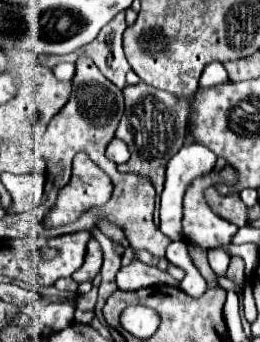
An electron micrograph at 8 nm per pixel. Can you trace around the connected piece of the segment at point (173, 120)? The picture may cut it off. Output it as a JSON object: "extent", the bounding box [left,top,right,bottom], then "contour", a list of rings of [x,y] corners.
{"extent":[115,81,189,195],"contour":[[[143,81],[137,85],[127,85],[123,89],[123,95],[125,95],[125,115],[117,127],[115,137],[123,139],[129,145],[131,159],[119,165],[119,171],[147,175],[153,181],[157,193],[161,195],[167,161],[185,145],[185,129],[189,113],[187,101],[181,101],[169,95],[167,91],[159,91]]]}

